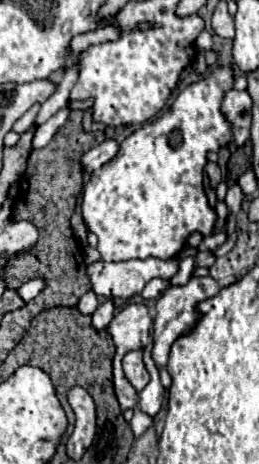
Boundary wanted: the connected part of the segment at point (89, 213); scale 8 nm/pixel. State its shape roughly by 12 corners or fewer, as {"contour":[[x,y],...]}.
{"contour":[[229,67],[189,85],[93,171],[103,261],[171,259],[217,213]]}

